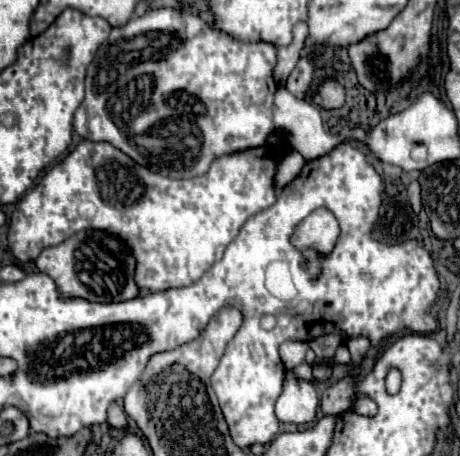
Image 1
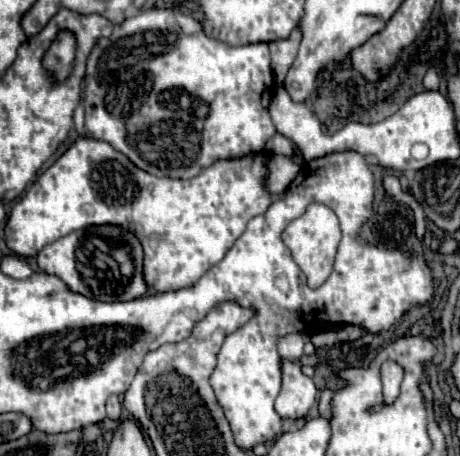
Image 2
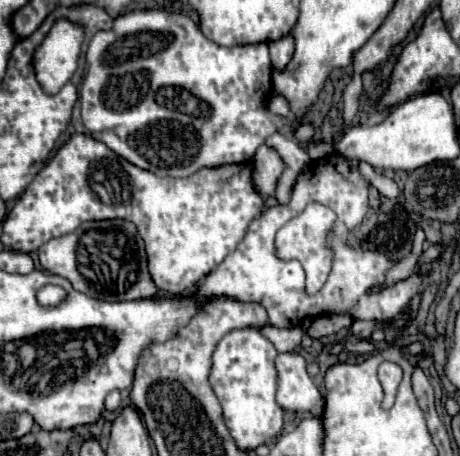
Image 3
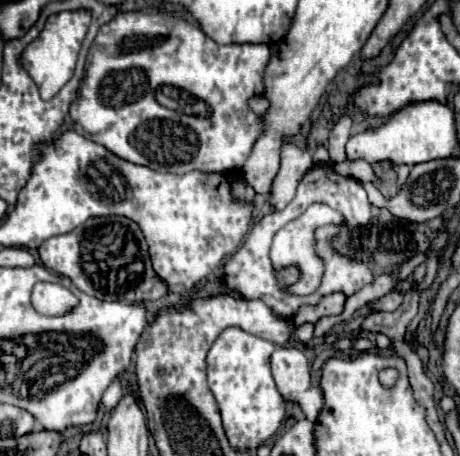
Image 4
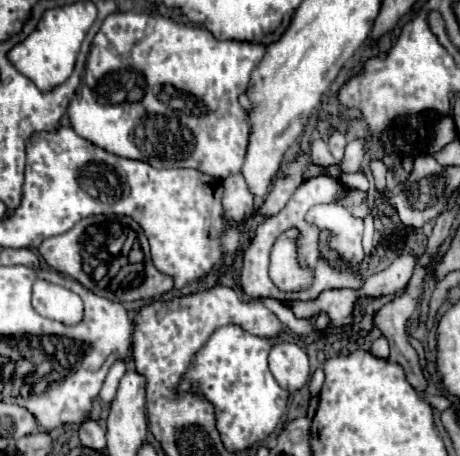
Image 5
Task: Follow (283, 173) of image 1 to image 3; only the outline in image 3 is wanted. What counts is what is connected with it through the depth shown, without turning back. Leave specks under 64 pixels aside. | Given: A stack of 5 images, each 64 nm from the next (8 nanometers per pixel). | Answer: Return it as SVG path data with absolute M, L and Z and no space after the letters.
M262 144L252 156L250 164L256 164L256 176L252 176L252 182L256 184L256 188L260 188L260 194L274 196L276 182L284 170L284 162L278 152L268 144Z

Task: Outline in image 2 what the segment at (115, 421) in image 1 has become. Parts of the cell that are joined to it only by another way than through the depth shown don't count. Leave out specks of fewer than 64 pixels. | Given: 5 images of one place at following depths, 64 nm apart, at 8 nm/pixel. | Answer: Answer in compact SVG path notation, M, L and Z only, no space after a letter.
M110 396L110 398L108 398L106 412L108 412L108 416L110 416L112 420L116 420L116 422L120 420L120 416L122 416L122 402L120 402L118 396Z

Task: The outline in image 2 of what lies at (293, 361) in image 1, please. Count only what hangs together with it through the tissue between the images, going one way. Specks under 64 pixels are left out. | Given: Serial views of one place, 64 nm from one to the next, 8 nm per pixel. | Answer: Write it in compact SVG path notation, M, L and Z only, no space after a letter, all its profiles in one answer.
M296 332L296 334L288 334L288 336L282 336L278 340L278 346L280 346L280 356L282 358L288 358L288 360L300 360L302 356L302 348L304 344L310 340L310 336L306 332Z

